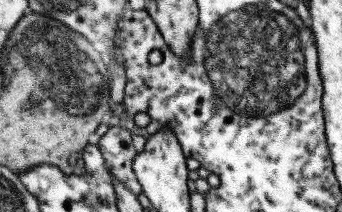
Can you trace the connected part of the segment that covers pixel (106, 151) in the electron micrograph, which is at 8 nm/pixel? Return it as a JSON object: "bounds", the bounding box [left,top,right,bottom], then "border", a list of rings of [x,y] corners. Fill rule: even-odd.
{"bounds":[96,125,142,195],"border":[[[117,125],[110,126],[100,136],[96,146],[112,177],[122,183],[133,195],[142,193],[132,170],[132,161],[136,157],[136,152],[131,144],[131,134]]]}

